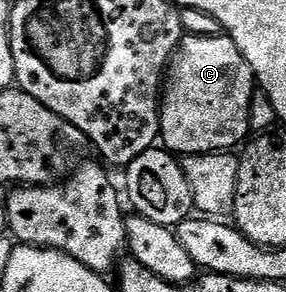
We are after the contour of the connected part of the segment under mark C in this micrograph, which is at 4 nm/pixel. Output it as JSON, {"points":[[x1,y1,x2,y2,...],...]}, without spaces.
{"points":[[185,36,175,53,172,54,172,60,168,62,162,86,159,140,163,148,173,155,235,150,237,148,235,145,239,146,250,133,248,116,253,92,252,68,246,63,242,51,238,51,238,47,228,36]]}

